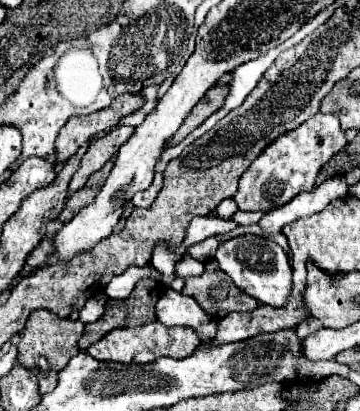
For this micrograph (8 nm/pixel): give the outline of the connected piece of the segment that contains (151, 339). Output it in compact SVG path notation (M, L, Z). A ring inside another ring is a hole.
M156 320L146 326L118 328L114 332L108 332L100 342L92 344L86 352L98 360L110 360L110 362L120 362L120 364L148 364L148 362L154 362L162 356L186 358L196 350L198 344L200 344L198 334L192 328L184 328L184 326L168 328Z

